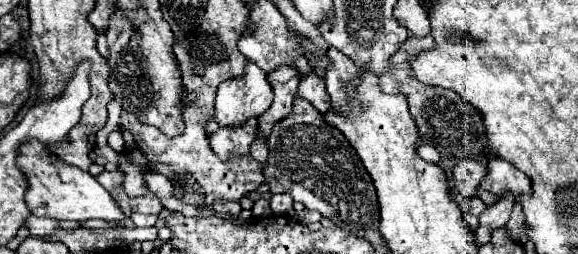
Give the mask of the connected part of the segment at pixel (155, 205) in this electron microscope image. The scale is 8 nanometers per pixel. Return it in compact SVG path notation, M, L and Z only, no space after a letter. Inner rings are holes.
M147 193L145 197L137 197L137 199L131 199L131 207L133 211L137 213L161 213L161 203L159 199L153 195L153 193Z

